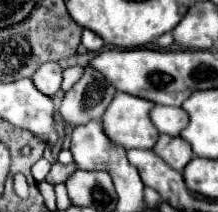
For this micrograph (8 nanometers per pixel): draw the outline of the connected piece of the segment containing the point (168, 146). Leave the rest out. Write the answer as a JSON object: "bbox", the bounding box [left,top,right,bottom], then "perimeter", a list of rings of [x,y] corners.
{"bbox":[153,134,193,172],"perimeter":[[[161,134],[155,148],[153,148],[171,168],[183,172],[183,168],[189,164],[189,160],[193,158],[193,150],[191,146],[181,138],[181,136],[167,136]]]}

